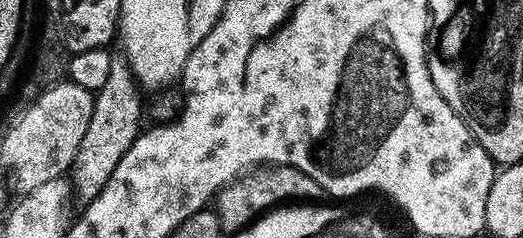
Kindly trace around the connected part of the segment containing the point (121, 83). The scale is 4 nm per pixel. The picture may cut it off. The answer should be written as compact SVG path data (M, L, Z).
M121 53L114 54L110 59L109 76L105 84L94 94L93 114L69 172L70 184L74 190L79 190L82 202L90 202L101 191L118 161L139 135L139 121L141 117L143 119L143 99L141 103L139 94L138 84L126 56Z

